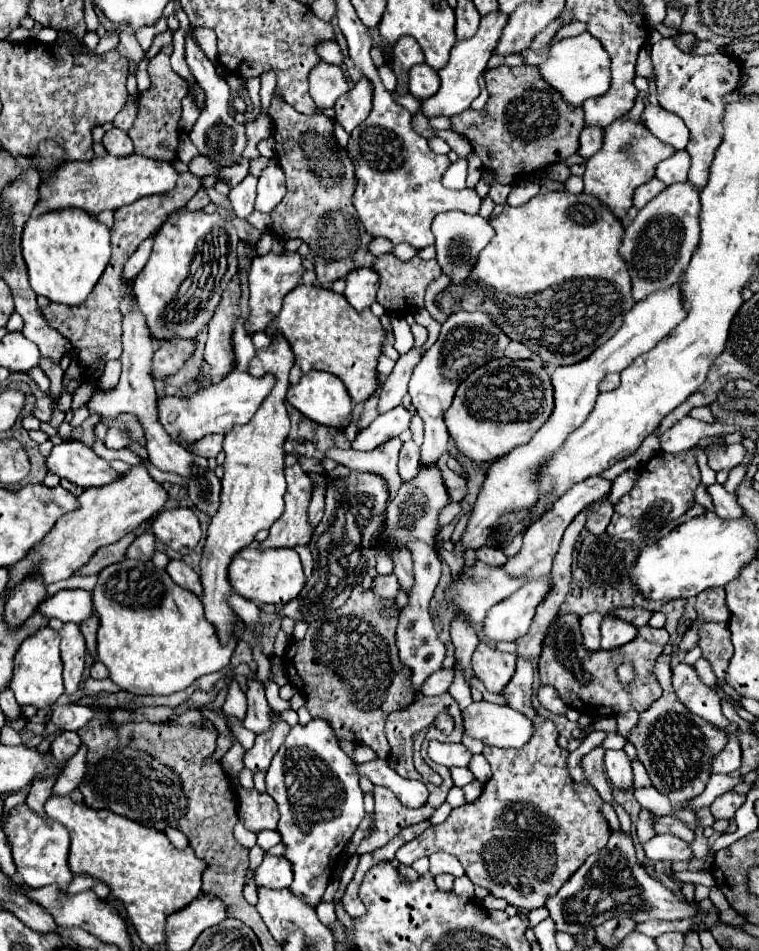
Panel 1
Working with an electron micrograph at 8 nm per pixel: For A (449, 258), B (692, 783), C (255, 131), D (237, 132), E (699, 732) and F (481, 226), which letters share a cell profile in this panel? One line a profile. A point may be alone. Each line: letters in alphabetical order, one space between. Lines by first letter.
A F
B E
C
D

